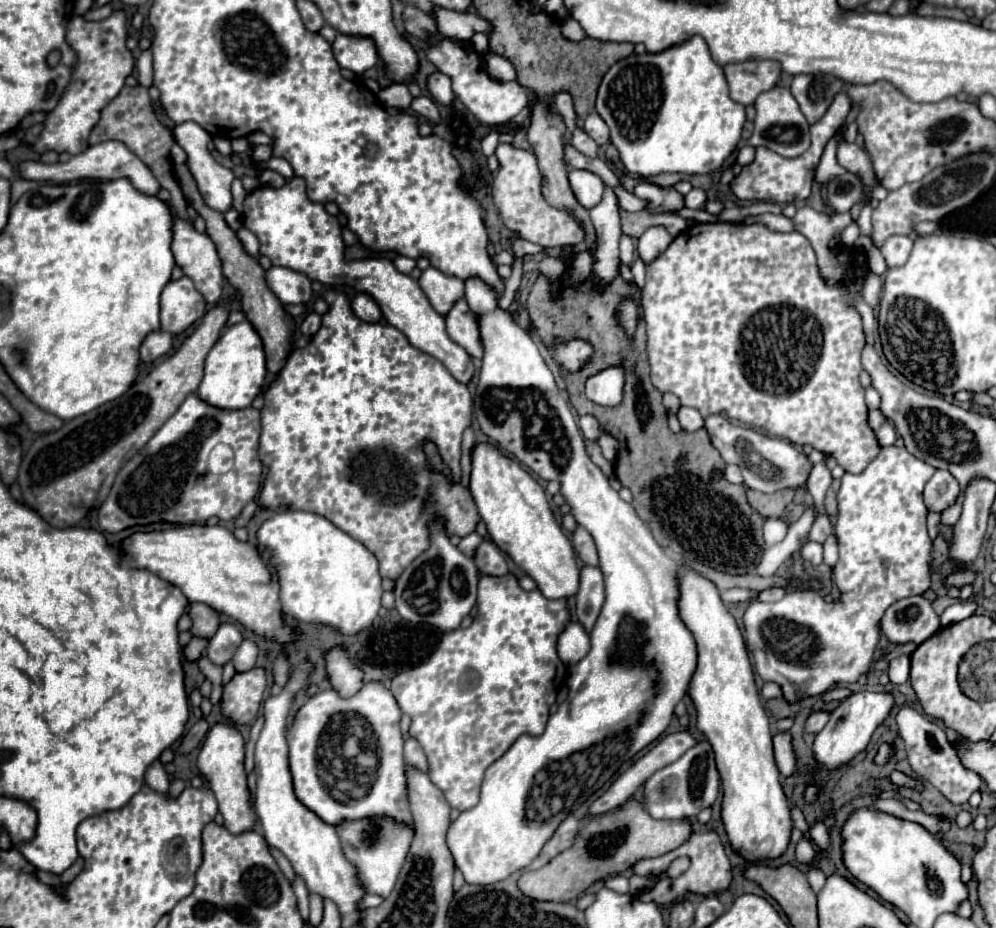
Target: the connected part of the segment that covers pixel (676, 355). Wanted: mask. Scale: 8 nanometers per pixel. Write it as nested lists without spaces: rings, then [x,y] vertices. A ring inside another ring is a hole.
[[[712,222],[712,224],[692,224],[682,234],[674,238],[674,242],[658,256],[654,262],[646,264],[646,284],[642,288],[642,306],[644,306],[644,320],[648,332],[648,358],[652,366],[652,384],[660,392],[672,392],[680,398],[682,406],[692,406],[700,410],[704,418],[710,414],[726,412],[730,420],[738,420],[742,424],[750,424],[754,428],[766,430],[770,436],[784,438],[792,444],[810,444],[812,448],[834,456],[838,464],[850,472],[860,474],[876,456],[878,456],[878,442],[868,426],[868,408],[864,402],[864,388],[858,380],[862,372],[862,348],[864,348],[864,332],[862,332],[862,316],[856,310],[854,296],[862,292],[862,284],[868,274],[866,252],[856,250],[852,254],[852,278],[838,282],[838,286],[830,286],[818,270],[816,254],[806,236],[800,232],[772,232],[764,224],[728,224],[728,222]]]

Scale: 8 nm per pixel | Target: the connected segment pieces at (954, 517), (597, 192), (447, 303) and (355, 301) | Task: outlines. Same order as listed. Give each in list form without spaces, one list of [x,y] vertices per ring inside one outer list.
[[[960,494],[958,502],[952,508],[948,508],[948,510],[942,512],[942,516],[940,516],[942,526],[954,526],[958,522],[958,518],[960,518],[960,512],[962,512],[962,494]]]
[[[572,170],[568,174],[568,180],[570,180],[574,196],[578,198],[578,202],[584,208],[590,210],[592,206],[596,206],[602,200],[604,182],[596,174],[590,174],[588,170]]]
[[[432,266],[422,272],[418,284],[424,290],[426,298],[430,300],[432,308],[440,316],[446,316],[452,310],[452,306],[460,298],[464,298],[464,282],[460,278],[446,276],[446,274],[442,274],[440,270],[436,270]]]
[[[364,292],[356,294],[356,296],[352,298],[350,306],[352,306],[352,312],[354,312],[360,320],[364,320],[364,322],[380,322],[380,318],[382,318],[380,308],[378,308],[378,304],[374,302],[374,298],[370,298],[370,294],[364,294]]]

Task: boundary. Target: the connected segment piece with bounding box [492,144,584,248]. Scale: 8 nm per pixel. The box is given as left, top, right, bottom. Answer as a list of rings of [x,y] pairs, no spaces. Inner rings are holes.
[[[500,144],[496,148],[496,156],[500,160],[500,170],[494,176],[492,198],[494,198],[494,206],[500,212],[502,222],[508,226],[510,232],[518,234],[528,242],[540,244],[542,248],[572,246],[584,240],[584,232],[580,224],[570,214],[566,214],[564,210],[552,208],[542,198],[540,170],[536,164],[536,156],[530,150],[518,150],[512,144]]]

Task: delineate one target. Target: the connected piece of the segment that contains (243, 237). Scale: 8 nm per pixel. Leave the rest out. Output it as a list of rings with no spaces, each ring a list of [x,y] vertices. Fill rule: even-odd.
[[[241,227],[237,231],[237,236],[239,237],[244,249],[252,256],[257,256],[259,254],[260,243],[256,235],[245,227]]]

